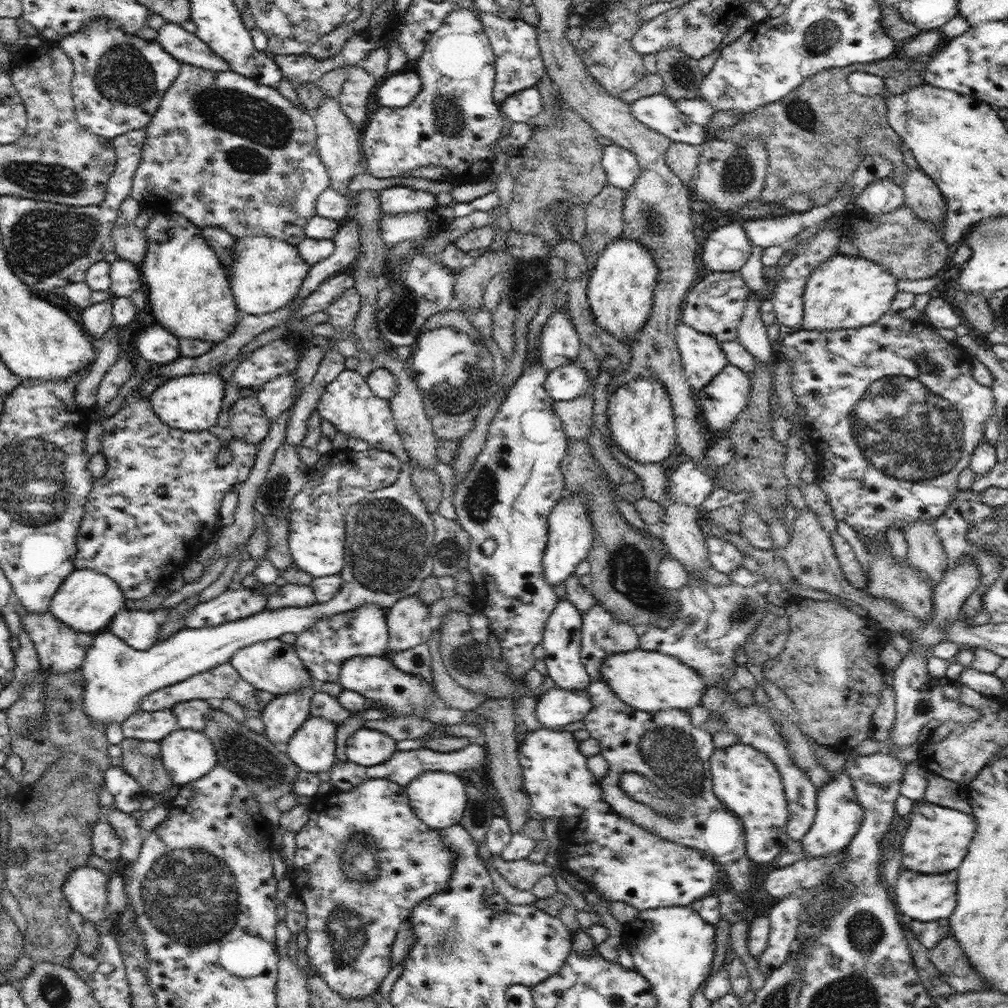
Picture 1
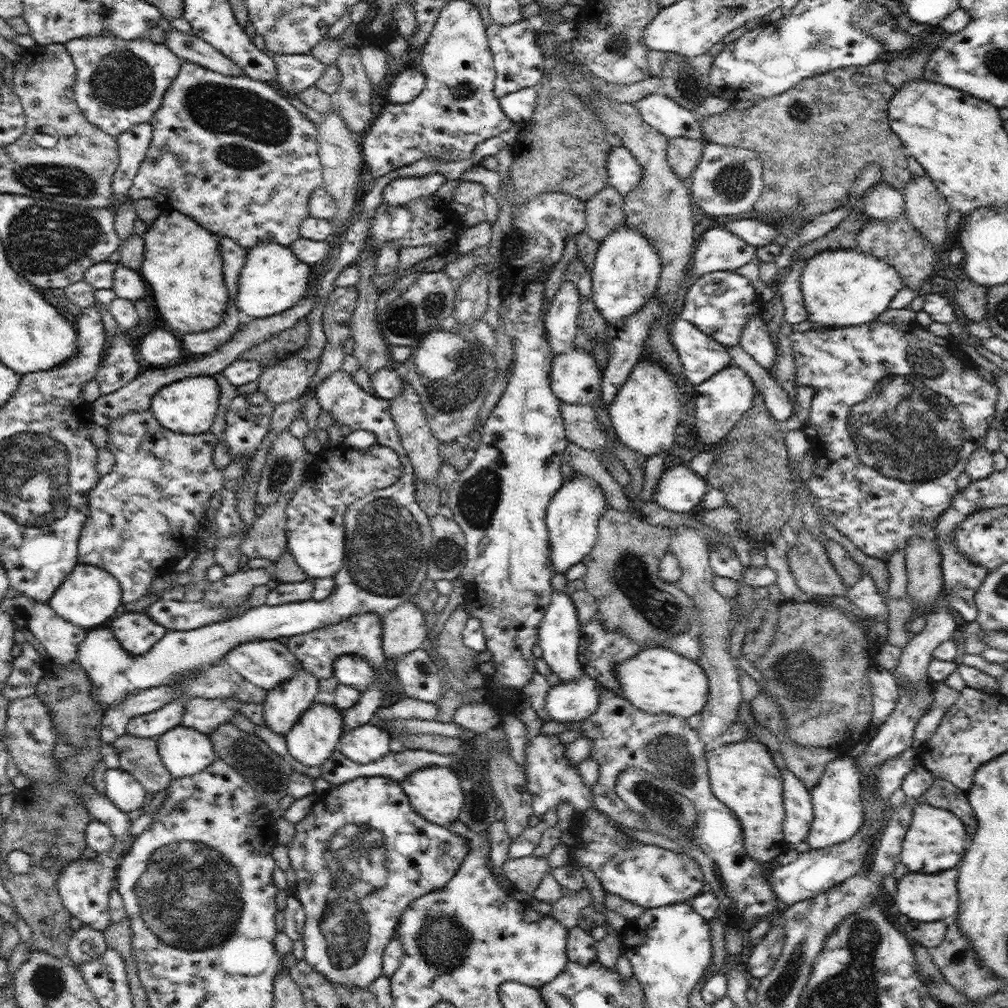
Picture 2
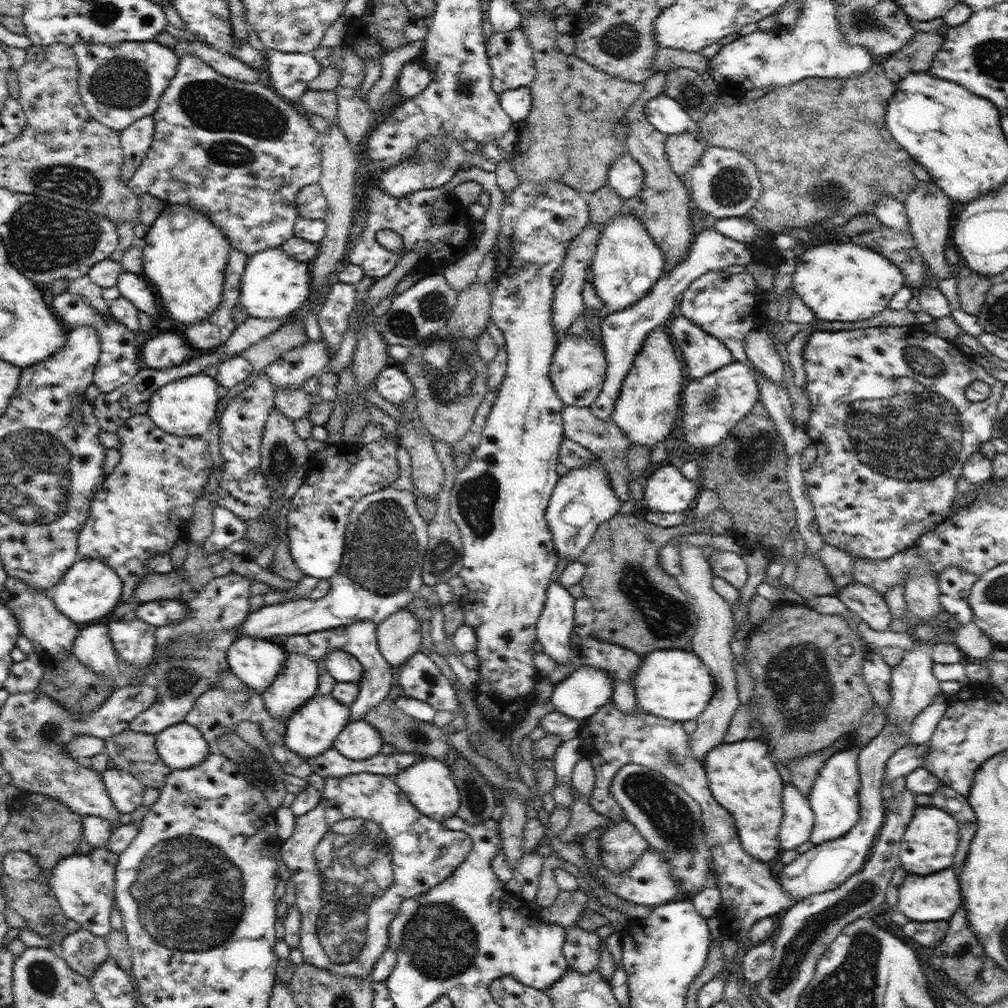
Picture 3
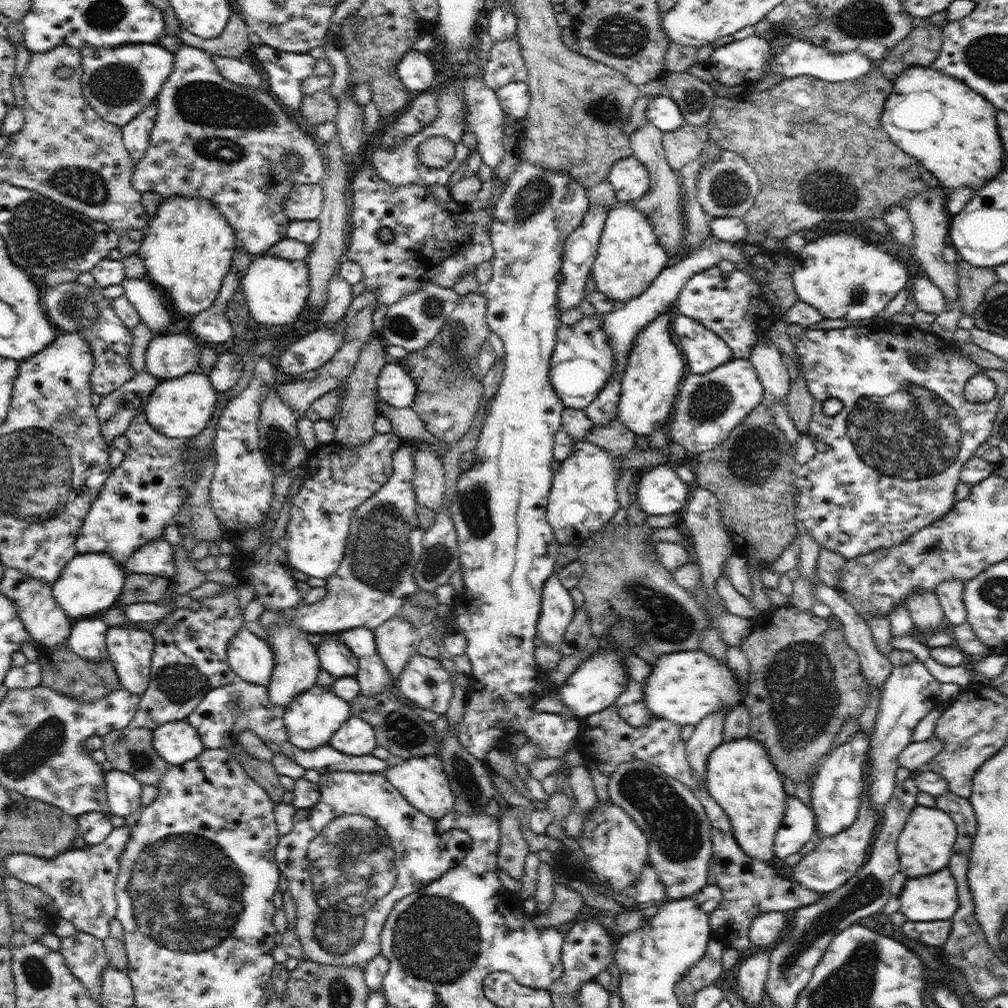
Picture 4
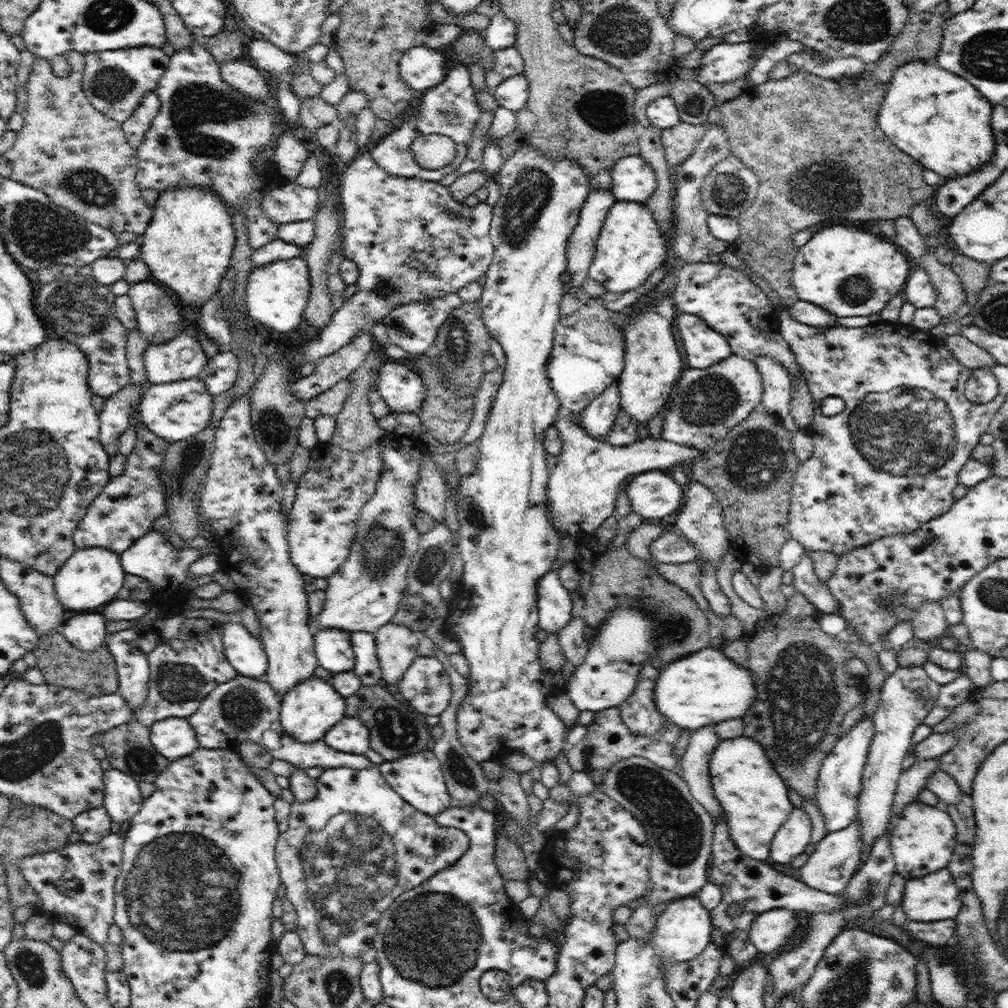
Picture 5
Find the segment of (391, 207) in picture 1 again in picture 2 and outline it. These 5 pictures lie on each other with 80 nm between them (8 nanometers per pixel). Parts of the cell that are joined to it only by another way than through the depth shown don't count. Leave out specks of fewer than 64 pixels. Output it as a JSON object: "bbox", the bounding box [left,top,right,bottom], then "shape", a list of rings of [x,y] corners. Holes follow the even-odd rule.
{"bbox":[383,173,446,206],"shape":[[[430,173],[420,177],[402,177],[383,188],[383,201],[390,206],[406,206],[419,198],[428,198],[446,182],[442,173]]]}

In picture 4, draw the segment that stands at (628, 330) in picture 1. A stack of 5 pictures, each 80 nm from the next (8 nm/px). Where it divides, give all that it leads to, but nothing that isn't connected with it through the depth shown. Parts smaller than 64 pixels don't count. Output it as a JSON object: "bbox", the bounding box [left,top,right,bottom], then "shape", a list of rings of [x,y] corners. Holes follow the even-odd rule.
{"bbox":[591,201,668,306],"shape":[[[632,201],[619,202],[608,211],[591,276],[596,282],[596,289],[623,306],[631,298],[640,296],[656,280],[667,267],[668,259],[668,253],[660,246],[648,217]]]}

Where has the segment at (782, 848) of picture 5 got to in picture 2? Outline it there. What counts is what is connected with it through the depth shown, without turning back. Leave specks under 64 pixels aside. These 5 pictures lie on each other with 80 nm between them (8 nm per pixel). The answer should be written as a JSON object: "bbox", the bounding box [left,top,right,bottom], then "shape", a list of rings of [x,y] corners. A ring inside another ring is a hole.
{"bbox":[781,767,814,846],"shape":[[[788,767],[781,771],[785,818],[782,829],[785,845],[796,846],[805,842],[814,816],[812,796],[804,782]]]}

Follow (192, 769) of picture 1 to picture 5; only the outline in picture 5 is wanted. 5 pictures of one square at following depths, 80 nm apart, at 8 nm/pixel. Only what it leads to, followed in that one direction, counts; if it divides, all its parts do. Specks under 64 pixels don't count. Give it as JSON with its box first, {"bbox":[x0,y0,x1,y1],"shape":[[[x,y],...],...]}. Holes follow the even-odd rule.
{"bbox":[149,718,199,761],"shape":[[[165,718],[156,721],[149,729],[154,748],[170,761],[188,756],[199,747],[188,718]]]}

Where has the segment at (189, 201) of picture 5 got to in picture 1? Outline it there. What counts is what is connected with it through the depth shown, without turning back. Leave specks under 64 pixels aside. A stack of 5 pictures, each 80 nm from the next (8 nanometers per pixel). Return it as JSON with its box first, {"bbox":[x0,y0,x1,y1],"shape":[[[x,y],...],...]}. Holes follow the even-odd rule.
{"bbox":[140,212,241,347],"shape":[[[156,212],[144,229],[147,237],[147,251],[140,263],[140,271],[148,297],[148,304],[156,322],[178,338],[200,340],[212,347],[234,333],[241,312],[236,307],[228,274],[212,247],[205,241],[200,227],[190,222],[183,214]]]}

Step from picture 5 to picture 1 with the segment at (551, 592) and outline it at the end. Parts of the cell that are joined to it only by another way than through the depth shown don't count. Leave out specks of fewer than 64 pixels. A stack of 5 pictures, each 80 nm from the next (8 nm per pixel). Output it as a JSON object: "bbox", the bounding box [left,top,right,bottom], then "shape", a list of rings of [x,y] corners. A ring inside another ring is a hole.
{"bbox":[541,598,594,690],"shape":[[[560,598],[543,632],[541,645],[546,652],[543,659],[547,676],[562,690],[584,690],[594,680],[581,661],[582,619],[581,612],[567,598]]]}

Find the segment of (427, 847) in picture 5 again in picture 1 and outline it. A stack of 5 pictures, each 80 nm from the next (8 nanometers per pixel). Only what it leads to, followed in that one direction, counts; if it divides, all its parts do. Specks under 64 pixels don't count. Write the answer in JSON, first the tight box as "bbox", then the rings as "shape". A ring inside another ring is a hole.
{"bbox":[293,778,457,998],"shape":[[[370,778],[350,791],[340,791],[333,788],[326,796],[316,797],[316,801],[312,804],[312,815],[308,819],[308,823],[295,834],[296,851],[293,859],[293,876],[295,878],[293,883],[296,887],[293,892],[300,897],[306,907],[307,924],[304,934],[308,935],[308,944],[304,951],[310,964],[318,969],[320,976],[332,990],[346,998],[364,998],[365,996],[373,996],[380,988],[382,981],[393,967],[393,942],[400,926],[408,921],[412,909],[416,908],[419,902],[448,886],[453,868],[456,867],[457,852],[450,852],[452,849],[450,849],[448,842],[443,842],[441,834],[442,832],[428,827],[414,814],[405,787],[386,778]]]}

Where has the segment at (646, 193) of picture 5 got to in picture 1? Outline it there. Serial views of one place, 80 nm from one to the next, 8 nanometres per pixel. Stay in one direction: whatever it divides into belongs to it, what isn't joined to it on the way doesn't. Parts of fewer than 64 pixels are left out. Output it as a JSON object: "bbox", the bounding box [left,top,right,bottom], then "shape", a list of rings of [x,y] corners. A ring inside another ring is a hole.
{"bbox":[601,143,640,189],"shape":[[[614,143],[603,146],[601,163],[608,184],[621,189],[629,189],[640,174],[637,158],[629,150]]]}

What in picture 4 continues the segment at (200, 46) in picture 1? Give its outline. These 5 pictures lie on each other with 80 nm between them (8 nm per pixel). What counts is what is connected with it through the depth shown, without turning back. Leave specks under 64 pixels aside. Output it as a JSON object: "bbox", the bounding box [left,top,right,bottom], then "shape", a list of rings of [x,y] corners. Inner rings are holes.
{"bbox":[211,55,263,89],"shape":[[[211,55],[218,72],[230,82],[250,87],[253,89],[262,89],[263,81],[259,71],[254,69],[248,63],[240,61],[239,58]]]}

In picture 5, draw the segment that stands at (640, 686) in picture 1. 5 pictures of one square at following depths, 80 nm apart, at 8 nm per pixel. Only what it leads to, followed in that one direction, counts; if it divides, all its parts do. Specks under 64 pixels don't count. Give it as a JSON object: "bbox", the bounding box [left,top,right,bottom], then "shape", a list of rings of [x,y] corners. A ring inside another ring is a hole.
{"bbox":[655,646,756,731],"shape":[[[708,646],[688,656],[683,656],[678,662],[672,662],[659,672],[655,686],[655,705],[658,712],[661,716],[665,716],[669,722],[681,726],[684,730],[696,731],[704,725],[718,724],[736,717],[743,718],[756,697],[755,678],[747,663],[736,665],[724,655],[721,646]]]}

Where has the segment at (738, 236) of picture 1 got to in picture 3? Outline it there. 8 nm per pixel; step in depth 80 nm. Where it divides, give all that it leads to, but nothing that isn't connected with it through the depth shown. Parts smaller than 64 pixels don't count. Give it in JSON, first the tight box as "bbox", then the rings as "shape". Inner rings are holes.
{"bbox":[588,228,752,423],"shape":[[[704,228],[694,236],[687,259],[675,268],[664,272],[661,279],[638,302],[622,311],[606,314],[602,318],[600,330],[606,359],[606,378],[598,398],[588,407],[598,418],[610,423],[610,416],[614,412],[622,384],[634,366],[636,354],[640,353],[646,336],[653,329],[667,329],[670,316],[676,304],[676,297],[683,293],[687,286],[700,275],[711,270],[728,268],[734,264],[747,265],[752,262],[752,251],[747,243],[741,243],[730,237],[725,237],[714,228]]]}

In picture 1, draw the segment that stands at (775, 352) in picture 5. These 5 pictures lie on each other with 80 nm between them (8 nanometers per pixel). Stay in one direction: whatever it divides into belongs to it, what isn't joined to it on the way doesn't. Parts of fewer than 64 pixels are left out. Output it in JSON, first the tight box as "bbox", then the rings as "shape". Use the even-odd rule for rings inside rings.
{"bbox":[680,271,749,343],"shape":[[[714,271],[710,275],[691,287],[685,294],[680,318],[684,325],[701,334],[708,334],[716,338],[718,343],[737,340],[738,325],[742,320],[742,314],[746,310],[749,288],[737,271]]]}

